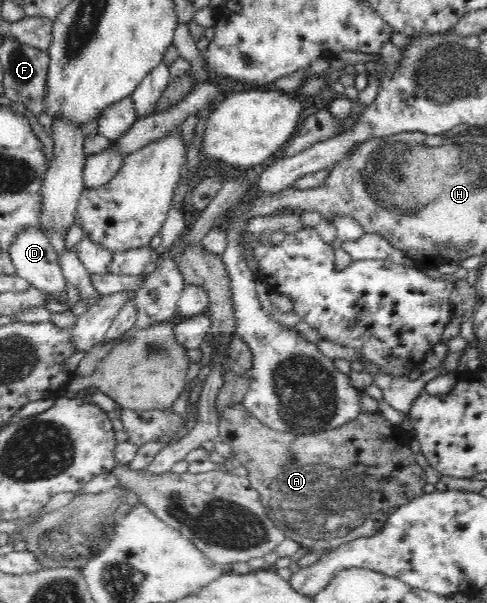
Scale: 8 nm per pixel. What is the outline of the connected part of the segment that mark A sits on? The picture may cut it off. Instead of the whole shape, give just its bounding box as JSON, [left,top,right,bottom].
[218,402,428,556]

